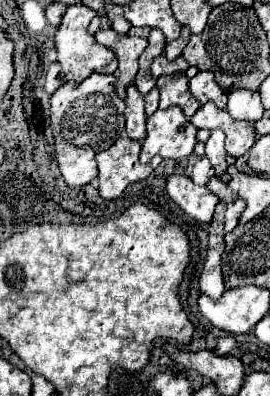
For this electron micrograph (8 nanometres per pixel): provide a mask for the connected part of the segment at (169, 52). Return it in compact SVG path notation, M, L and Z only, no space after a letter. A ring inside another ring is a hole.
M181 27L181 35L179 35L175 41L169 41L169 43L167 43L167 47L165 47L165 57L167 57L169 61L175 61L175 59L183 53L185 45L189 43L189 37L191 37L191 31L189 31L187 27Z

